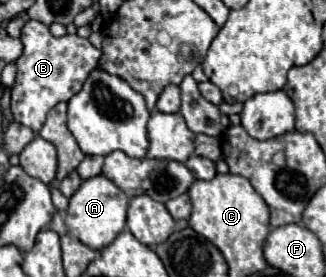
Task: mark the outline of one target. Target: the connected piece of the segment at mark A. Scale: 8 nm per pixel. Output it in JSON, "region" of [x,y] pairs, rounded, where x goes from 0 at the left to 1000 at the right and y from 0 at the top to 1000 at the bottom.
{"region":[[[294,632],[282,646],[252,653],[233,704],[215,711],[215,747],[202,762],[209,769],[202,812],[209,812],[215,848],[233,848],[252,877],[270,877],[270,892],[319,899],[380,827],[387,755],[393,755],[393,711],[380,704],[380,690],[368,690],[331,639]]]}

